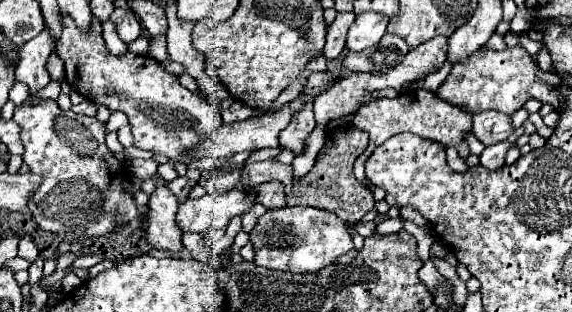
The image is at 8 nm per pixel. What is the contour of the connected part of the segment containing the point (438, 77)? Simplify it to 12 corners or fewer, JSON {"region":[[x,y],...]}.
{"region":[[443,64],[437,72],[416,82],[417,89],[436,92],[451,72],[452,65]]}

